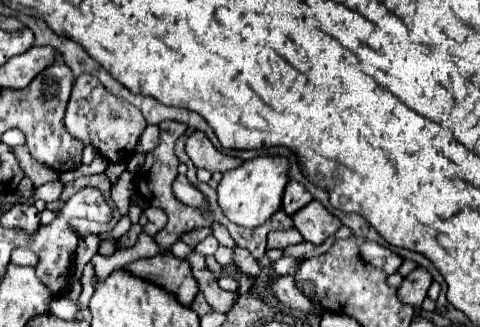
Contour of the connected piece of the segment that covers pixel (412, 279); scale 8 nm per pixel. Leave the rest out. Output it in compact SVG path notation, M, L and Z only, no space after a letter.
M420 267L414 269L412 273L408 273L404 277L402 285L398 287L400 301L404 301L406 305L412 305L412 307L420 307L430 283L432 283L432 277L426 269L420 269Z

